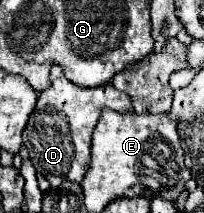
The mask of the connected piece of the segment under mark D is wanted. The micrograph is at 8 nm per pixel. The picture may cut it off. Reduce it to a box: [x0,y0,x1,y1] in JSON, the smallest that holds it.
[23,65,131,187]

